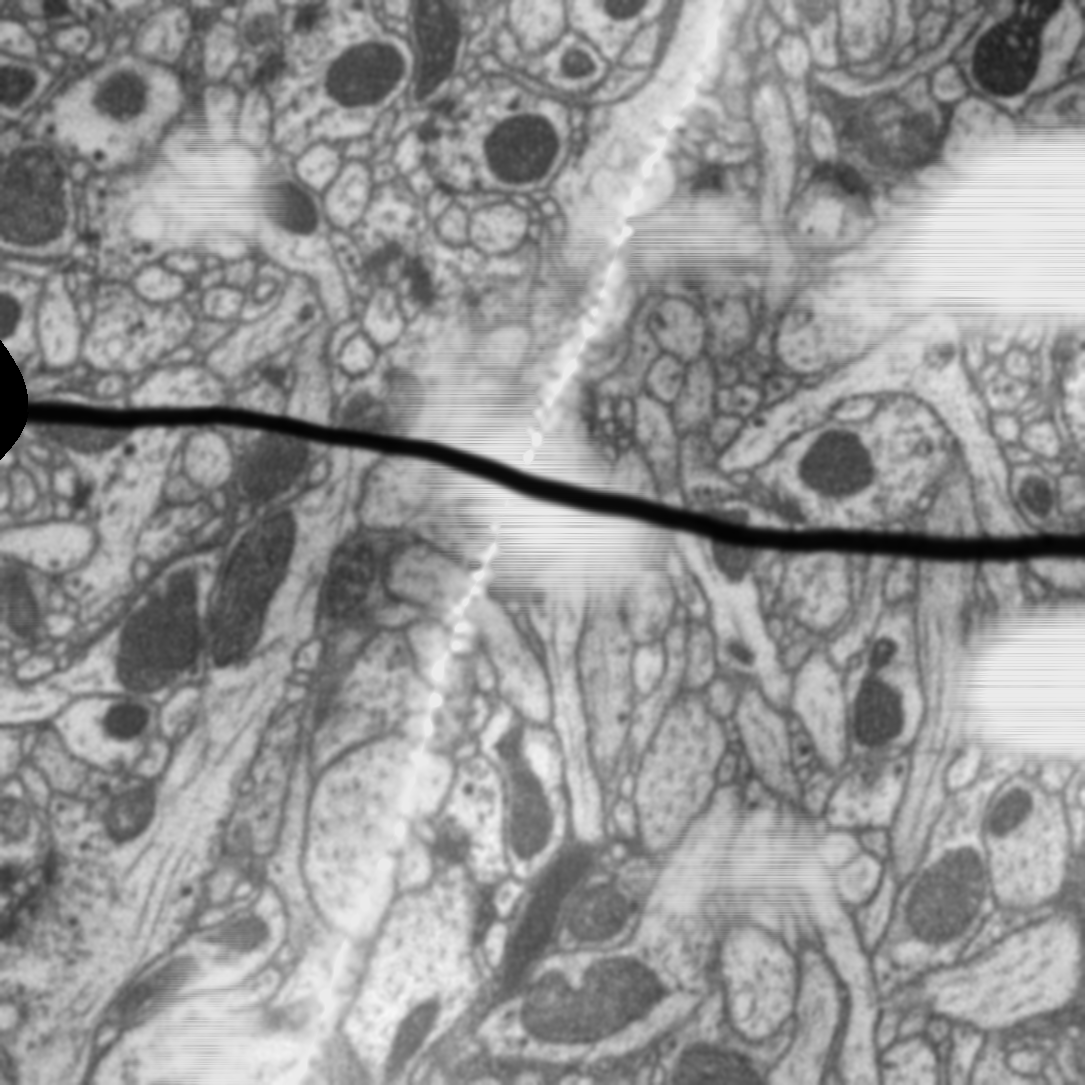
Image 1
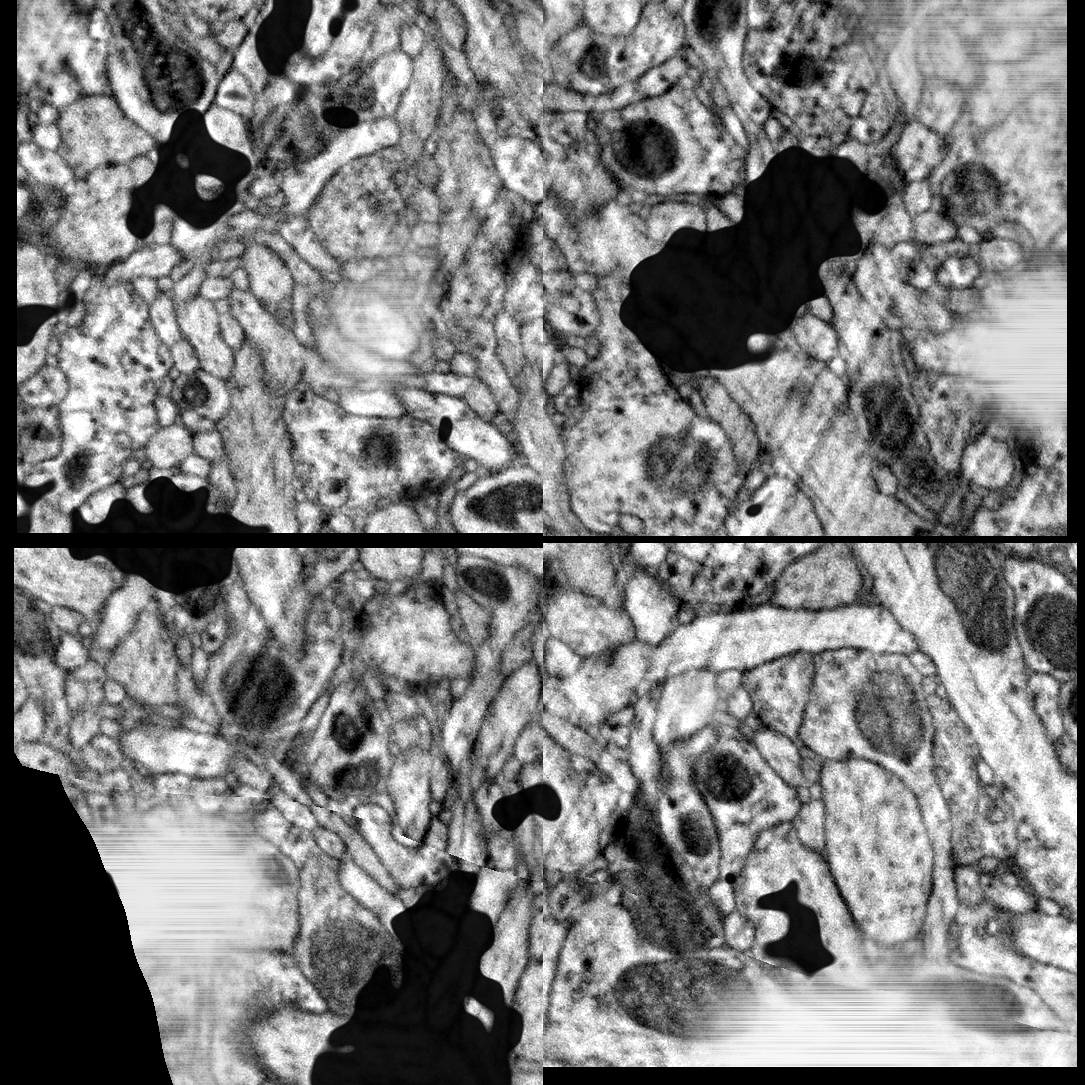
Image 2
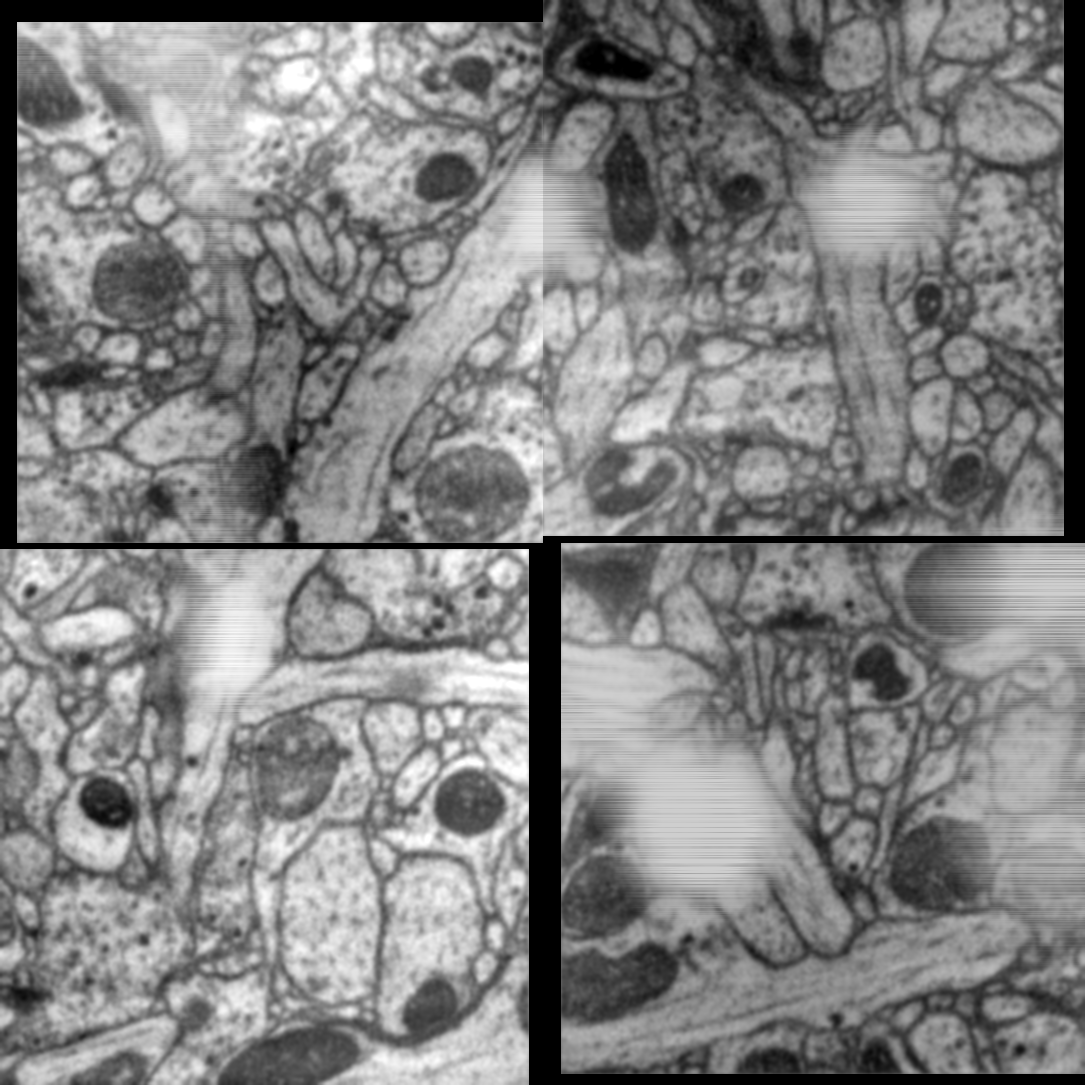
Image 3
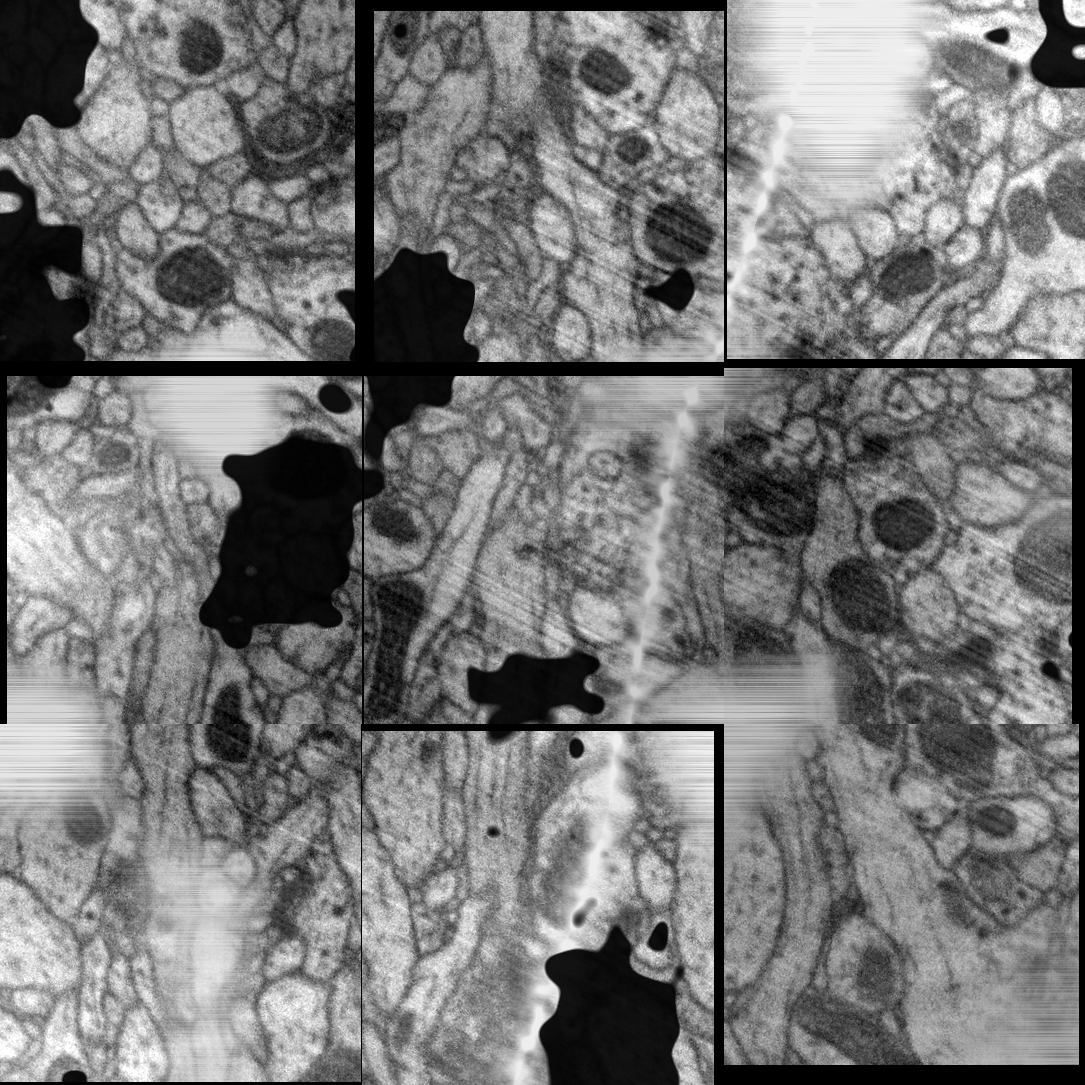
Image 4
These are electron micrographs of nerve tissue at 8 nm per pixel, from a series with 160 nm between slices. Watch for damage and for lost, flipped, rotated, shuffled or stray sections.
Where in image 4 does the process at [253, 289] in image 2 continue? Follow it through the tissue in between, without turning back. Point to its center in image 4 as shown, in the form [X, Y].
[249, 289]

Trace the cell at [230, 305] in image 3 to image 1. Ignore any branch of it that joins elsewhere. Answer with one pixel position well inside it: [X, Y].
[298, 312]

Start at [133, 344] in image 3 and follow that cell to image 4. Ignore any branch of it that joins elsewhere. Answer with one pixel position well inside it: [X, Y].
[1003, 377]

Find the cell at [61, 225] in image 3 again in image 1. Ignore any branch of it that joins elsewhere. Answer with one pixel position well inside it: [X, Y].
[133, 219]

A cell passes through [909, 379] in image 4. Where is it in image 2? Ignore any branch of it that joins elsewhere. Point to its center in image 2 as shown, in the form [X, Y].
[956, 273]

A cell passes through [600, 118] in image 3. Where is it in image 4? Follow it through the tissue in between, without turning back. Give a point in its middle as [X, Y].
[550, 223]

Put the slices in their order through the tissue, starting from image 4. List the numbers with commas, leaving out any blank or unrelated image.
4, 1, 2, 3

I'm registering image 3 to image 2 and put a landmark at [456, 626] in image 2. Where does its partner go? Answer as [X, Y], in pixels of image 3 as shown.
[751, 562]

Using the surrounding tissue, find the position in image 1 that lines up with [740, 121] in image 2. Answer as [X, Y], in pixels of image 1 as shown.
[422, 124]

